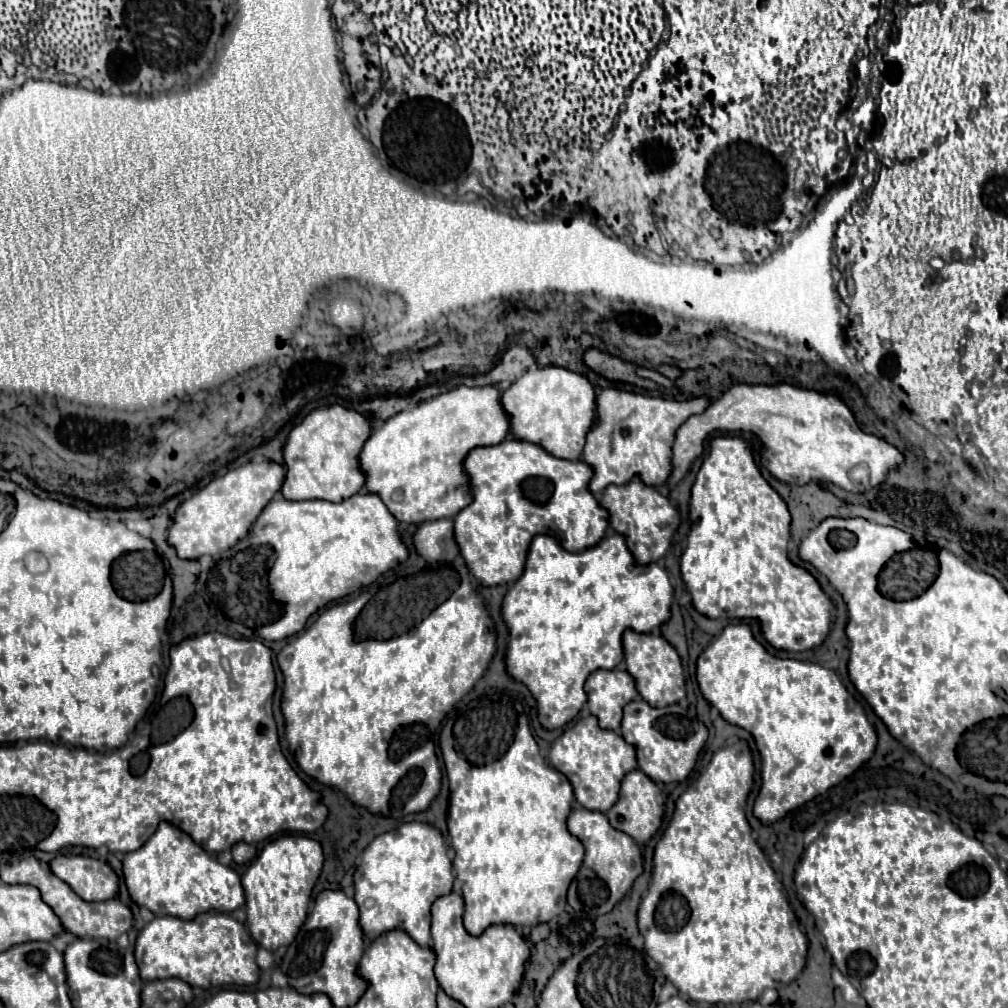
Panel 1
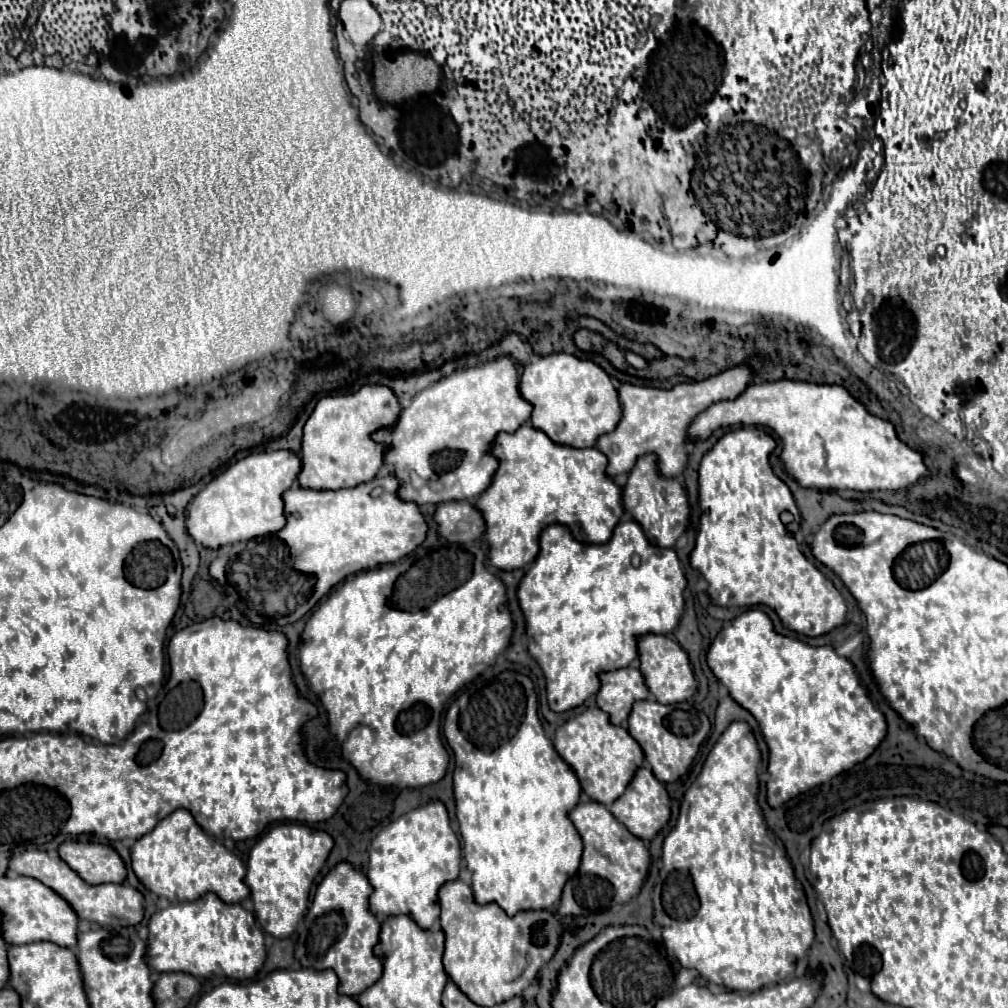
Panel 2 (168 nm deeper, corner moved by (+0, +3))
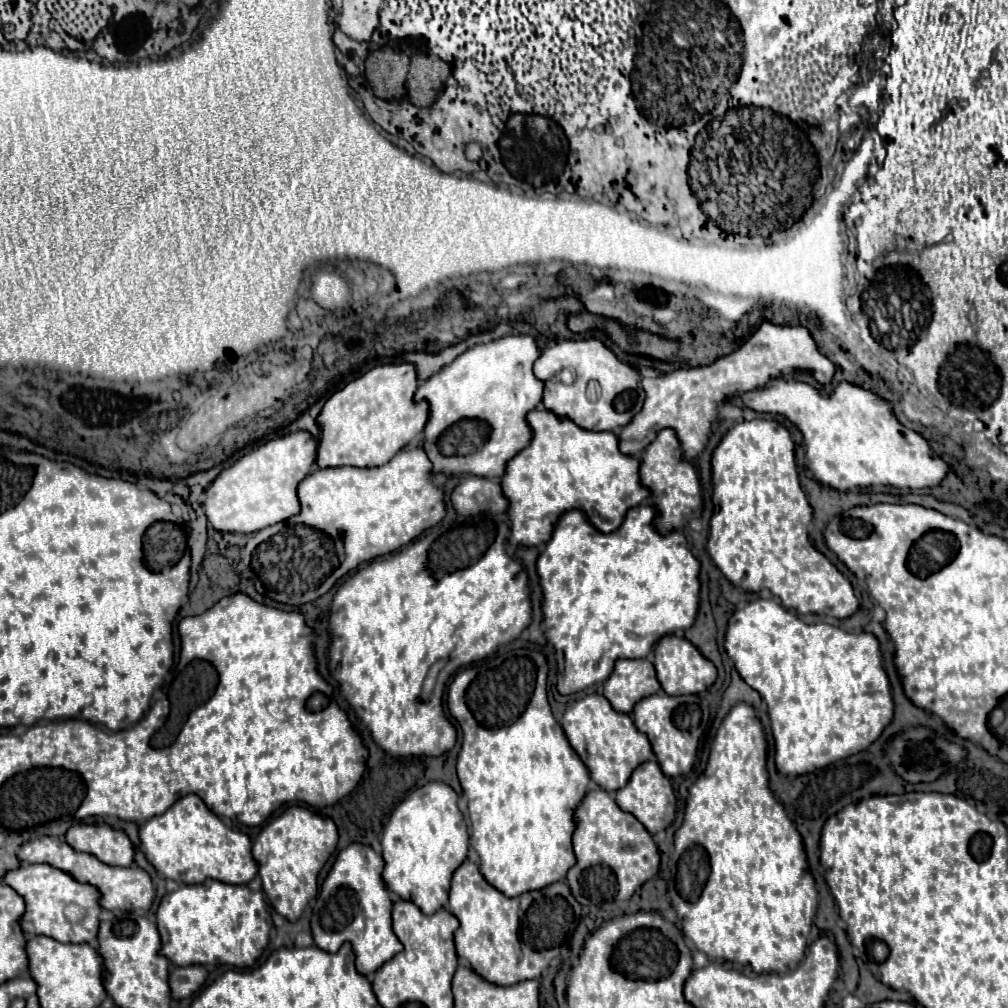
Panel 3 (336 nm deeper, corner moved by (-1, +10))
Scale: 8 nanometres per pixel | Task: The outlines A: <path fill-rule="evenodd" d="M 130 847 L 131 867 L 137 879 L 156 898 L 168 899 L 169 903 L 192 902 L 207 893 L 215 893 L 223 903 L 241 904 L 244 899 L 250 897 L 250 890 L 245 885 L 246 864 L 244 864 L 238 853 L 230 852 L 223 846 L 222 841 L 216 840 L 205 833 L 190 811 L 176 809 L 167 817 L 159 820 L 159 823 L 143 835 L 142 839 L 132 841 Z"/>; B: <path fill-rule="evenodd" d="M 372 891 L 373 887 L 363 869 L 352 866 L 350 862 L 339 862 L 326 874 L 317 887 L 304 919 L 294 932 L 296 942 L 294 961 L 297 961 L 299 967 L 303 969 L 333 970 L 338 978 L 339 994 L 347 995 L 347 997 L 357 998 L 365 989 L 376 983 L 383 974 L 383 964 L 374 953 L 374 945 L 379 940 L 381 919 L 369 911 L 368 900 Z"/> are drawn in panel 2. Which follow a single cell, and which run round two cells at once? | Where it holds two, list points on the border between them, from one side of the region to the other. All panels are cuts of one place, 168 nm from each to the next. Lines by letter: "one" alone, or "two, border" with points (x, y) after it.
A: one
B: one

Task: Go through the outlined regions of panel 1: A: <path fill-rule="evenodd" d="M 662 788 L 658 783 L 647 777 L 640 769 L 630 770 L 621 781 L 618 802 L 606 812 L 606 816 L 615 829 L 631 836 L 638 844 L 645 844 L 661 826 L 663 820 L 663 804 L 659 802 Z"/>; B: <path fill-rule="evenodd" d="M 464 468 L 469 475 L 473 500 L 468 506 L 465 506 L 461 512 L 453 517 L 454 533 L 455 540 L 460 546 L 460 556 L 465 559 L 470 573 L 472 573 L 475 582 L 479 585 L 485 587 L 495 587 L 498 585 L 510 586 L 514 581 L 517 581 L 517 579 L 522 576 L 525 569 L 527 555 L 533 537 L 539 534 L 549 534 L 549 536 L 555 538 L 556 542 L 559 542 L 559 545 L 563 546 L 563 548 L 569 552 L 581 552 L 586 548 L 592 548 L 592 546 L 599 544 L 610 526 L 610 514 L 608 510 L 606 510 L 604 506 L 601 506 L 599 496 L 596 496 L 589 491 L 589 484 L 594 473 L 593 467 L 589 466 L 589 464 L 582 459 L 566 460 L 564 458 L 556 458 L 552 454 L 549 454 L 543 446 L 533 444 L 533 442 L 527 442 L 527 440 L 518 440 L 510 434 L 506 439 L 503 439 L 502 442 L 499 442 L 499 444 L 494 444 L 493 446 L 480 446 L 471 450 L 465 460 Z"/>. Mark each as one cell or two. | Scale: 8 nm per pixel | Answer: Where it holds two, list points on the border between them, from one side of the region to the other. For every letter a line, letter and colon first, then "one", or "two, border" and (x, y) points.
A: one
B: one

